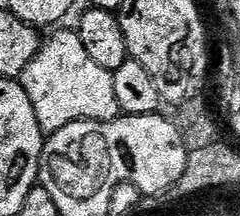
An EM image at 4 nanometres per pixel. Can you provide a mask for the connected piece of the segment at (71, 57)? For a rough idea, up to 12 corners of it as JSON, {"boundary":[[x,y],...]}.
{"boundary":[[78,31],[46,37],[21,77],[45,134],[116,120],[115,74]]}

